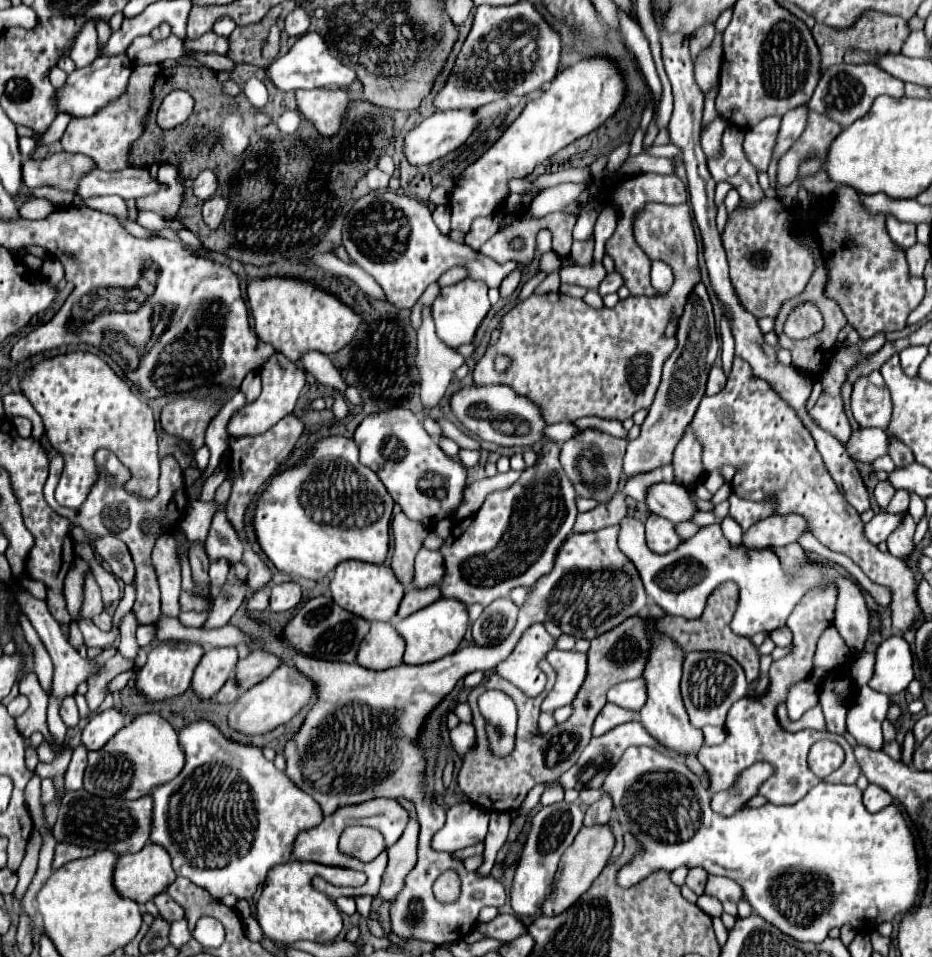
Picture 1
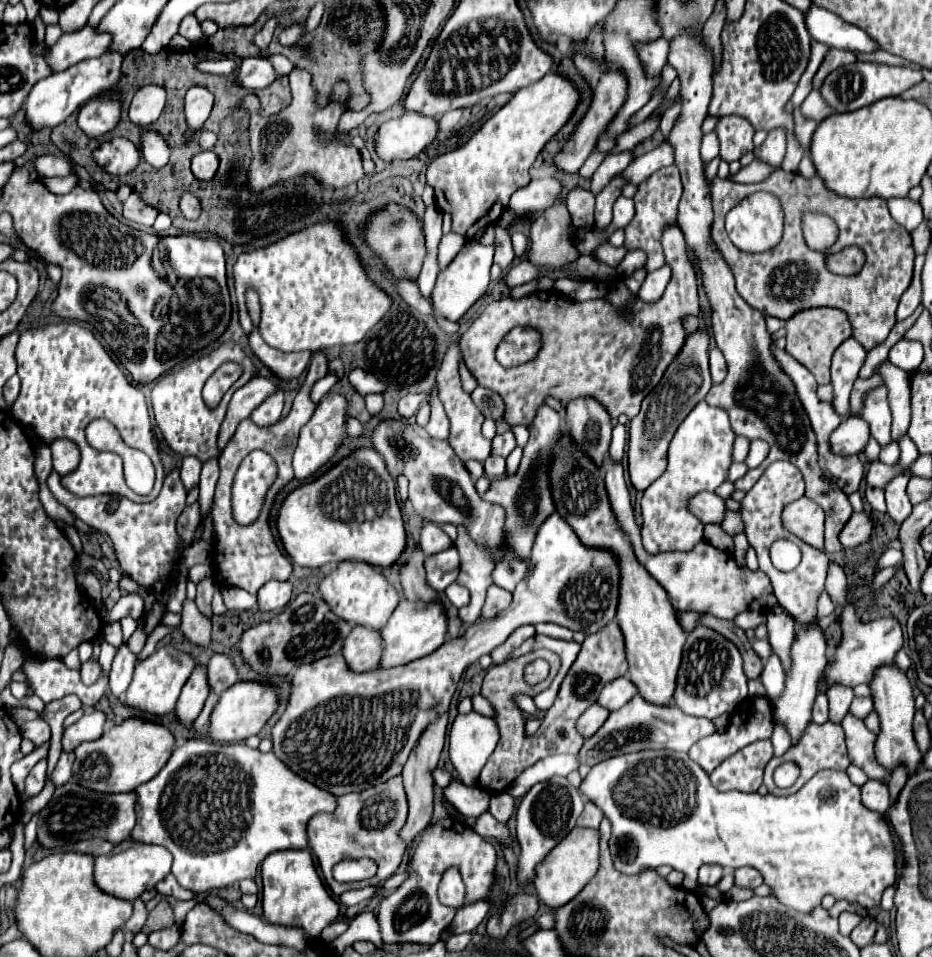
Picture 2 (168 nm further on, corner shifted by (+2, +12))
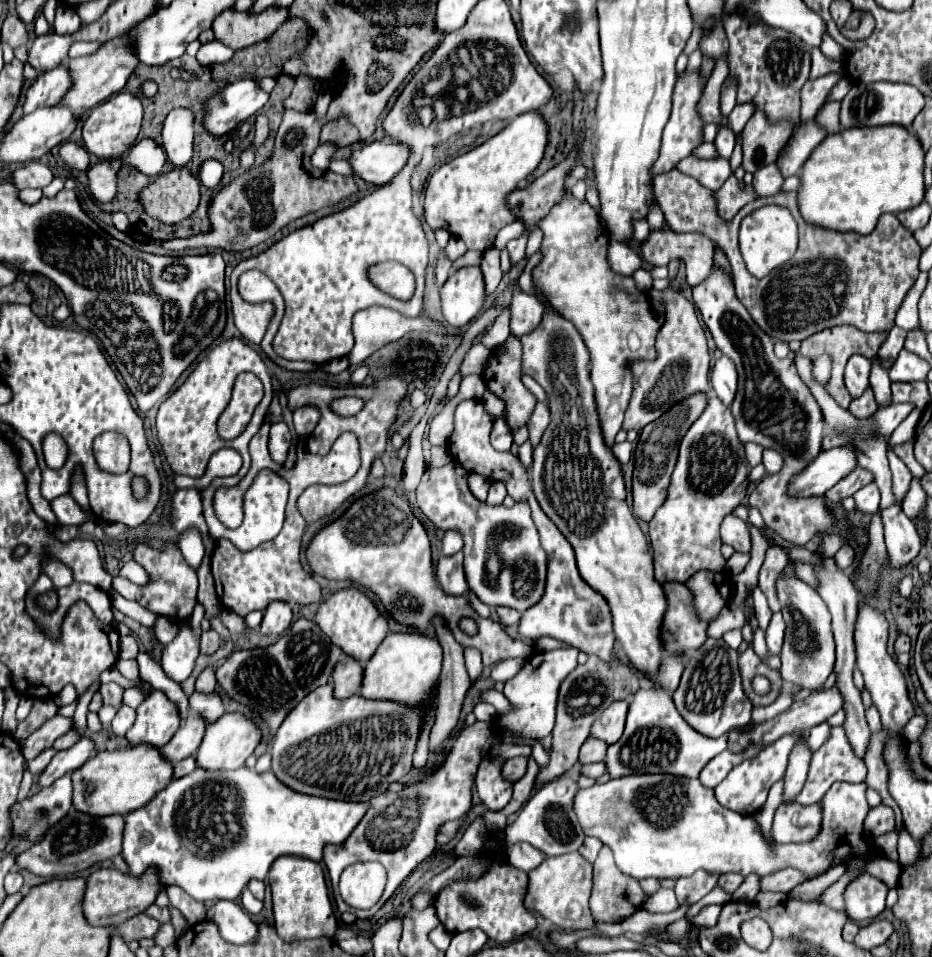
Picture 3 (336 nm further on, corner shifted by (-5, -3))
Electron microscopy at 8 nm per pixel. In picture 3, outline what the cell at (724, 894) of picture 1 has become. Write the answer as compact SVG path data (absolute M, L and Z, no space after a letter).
M788 868L784 872L776 872L776 876L764 876L760 880L760 890L762 892L790 892L796 884L804 882L804 876L800 872Z

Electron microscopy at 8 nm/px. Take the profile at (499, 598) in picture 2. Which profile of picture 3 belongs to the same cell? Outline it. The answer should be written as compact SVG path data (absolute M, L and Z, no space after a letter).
M498 606L496 608L498 614L498 622L500 624L518 624L520 622L520 612L514 608L506 608L506 606Z

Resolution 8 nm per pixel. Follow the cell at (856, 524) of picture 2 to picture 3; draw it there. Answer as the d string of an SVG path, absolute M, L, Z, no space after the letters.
M844 544L844 546L842 546L838 552L836 552L834 560L836 560L838 568L848 568L848 566L854 562L854 556L856 556L854 548L852 548L850 544Z

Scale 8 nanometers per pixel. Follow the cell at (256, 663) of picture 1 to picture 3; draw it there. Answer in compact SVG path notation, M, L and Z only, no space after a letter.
M194 692L188 700L192 712L204 716L208 722L216 722L224 714L224 702L218 692Z

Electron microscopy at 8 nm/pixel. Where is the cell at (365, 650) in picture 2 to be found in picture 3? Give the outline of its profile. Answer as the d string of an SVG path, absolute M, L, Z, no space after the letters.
M342 656L332 672L332 684L334 684L336 696L348 698L352 694L358 694L362 686L362 672L364 668L360 660L352 656Z

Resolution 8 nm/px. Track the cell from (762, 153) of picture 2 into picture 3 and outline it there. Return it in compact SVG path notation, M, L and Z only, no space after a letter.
M776 162L760 168L754 174L754 182L752 182L752 186L758 192L758 196L772 196L772 194L782 190L782 184L784 184L784 176L782 176L782 172L780 172Z

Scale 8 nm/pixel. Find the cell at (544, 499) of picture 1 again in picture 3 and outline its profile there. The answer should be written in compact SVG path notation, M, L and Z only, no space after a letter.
M538 402L536 408L534 408L534 412L532 412L532 418L530 418L528 426L526 426L528 432L530 432L530 442L532 442L534 448L540 444L542 434L546 432L548 424L550 424L550 410L548 410L546 404Z

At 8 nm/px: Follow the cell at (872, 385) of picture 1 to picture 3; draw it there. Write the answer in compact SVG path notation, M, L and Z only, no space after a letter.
M888 448L888 462L890 462L890 470L892 470L892 476L894 476L894 492L898 496L898 500L904 498L904 488L908 488L910 480L912 480L912 474L910 470L906 468L906 464L896 456L894 448Z

